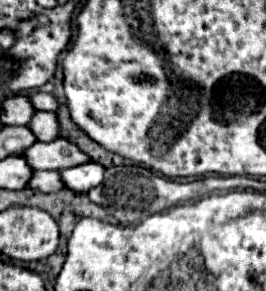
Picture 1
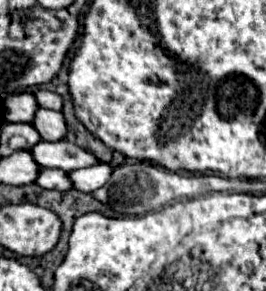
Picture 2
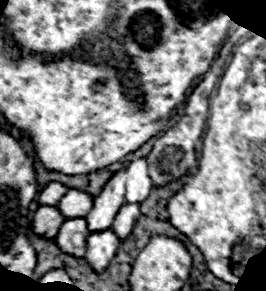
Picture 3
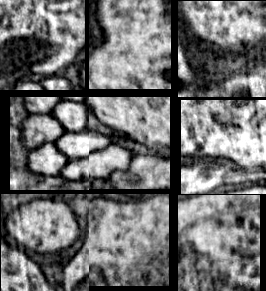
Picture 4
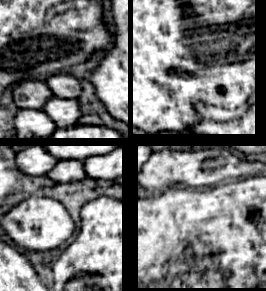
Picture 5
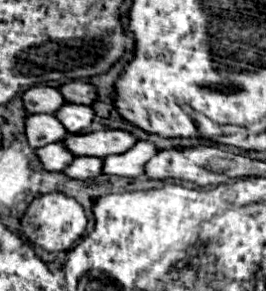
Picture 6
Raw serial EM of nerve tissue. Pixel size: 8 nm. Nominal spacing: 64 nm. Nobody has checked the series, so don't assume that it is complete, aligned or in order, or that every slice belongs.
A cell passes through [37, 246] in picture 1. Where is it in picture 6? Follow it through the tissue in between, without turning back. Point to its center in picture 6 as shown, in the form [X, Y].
[54, 221]

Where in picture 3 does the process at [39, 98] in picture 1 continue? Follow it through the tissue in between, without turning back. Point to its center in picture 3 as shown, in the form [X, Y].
[52, 194]

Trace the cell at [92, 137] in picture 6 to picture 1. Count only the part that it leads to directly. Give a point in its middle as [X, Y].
[60, 155]

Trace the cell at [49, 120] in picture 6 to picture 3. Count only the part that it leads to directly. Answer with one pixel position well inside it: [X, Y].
[70, 238]

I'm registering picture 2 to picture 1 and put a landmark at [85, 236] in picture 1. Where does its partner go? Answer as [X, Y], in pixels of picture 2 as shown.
[83, 233]

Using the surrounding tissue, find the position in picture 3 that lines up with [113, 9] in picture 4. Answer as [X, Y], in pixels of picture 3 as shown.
[17, 95]

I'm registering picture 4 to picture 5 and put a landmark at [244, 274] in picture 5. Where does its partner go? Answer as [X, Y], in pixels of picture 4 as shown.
[233, 277]

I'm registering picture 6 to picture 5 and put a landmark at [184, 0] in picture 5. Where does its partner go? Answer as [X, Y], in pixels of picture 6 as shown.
[195, 13]

